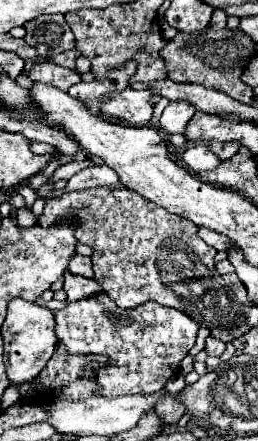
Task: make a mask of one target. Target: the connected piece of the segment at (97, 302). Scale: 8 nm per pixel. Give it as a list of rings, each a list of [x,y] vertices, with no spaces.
[[[96,293],[92,297],[68,303],[64,309],[54,311],[54,319],[56,319],[56,329],[54,329],[56,337],[60,343],[64,343],[70,355],[104,355],[108,359],[106,363],[92,363],[94,377],[100,385],[102,397],[124,397],[136,393],[150,395],[160,391],[166,385],[166,381],[178,371],[180,361],[194,347],[198,335],[198,325],[178,309],[164,307],[154,301],[142,303],[134,309],[120,309],[104,293]]]

